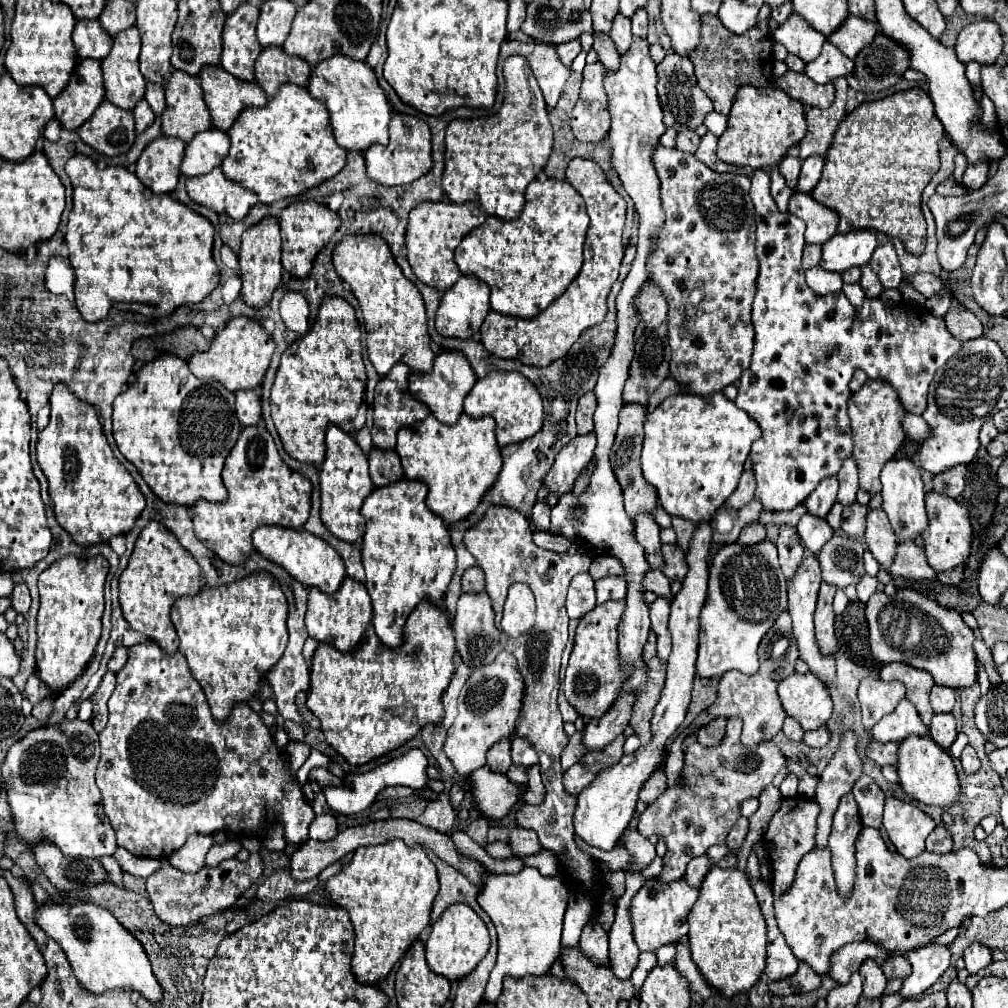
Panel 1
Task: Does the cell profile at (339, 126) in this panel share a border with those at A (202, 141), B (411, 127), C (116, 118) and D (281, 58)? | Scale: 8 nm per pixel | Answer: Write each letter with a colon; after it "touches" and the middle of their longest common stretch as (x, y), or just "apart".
A: apart
B: touches (388, 136)
C: apart
D: touches (309, 76)

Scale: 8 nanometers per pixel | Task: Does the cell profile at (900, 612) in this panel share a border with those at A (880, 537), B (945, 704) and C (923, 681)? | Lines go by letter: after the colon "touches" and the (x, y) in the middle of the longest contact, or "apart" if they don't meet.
A: apart
B: touches (945, 685)
C: touches (915, 667)

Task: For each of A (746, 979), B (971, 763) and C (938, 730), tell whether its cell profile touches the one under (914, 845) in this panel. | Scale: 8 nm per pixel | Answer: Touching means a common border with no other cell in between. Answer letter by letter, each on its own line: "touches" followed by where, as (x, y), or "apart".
A: apart
B: apart
C: apart

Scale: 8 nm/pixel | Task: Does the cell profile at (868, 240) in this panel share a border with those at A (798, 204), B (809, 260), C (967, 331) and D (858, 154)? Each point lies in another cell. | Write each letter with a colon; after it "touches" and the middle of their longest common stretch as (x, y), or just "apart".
A: touches (829, 238)
B: touches (821, 254)
C: apart
D: touches (858, 228)

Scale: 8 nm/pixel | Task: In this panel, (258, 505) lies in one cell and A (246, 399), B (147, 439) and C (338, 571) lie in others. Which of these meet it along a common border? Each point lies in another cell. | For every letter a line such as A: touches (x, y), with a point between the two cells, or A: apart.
A: touches (252, 425)
B: touches (221, 476)
C: touches (271, 524)

